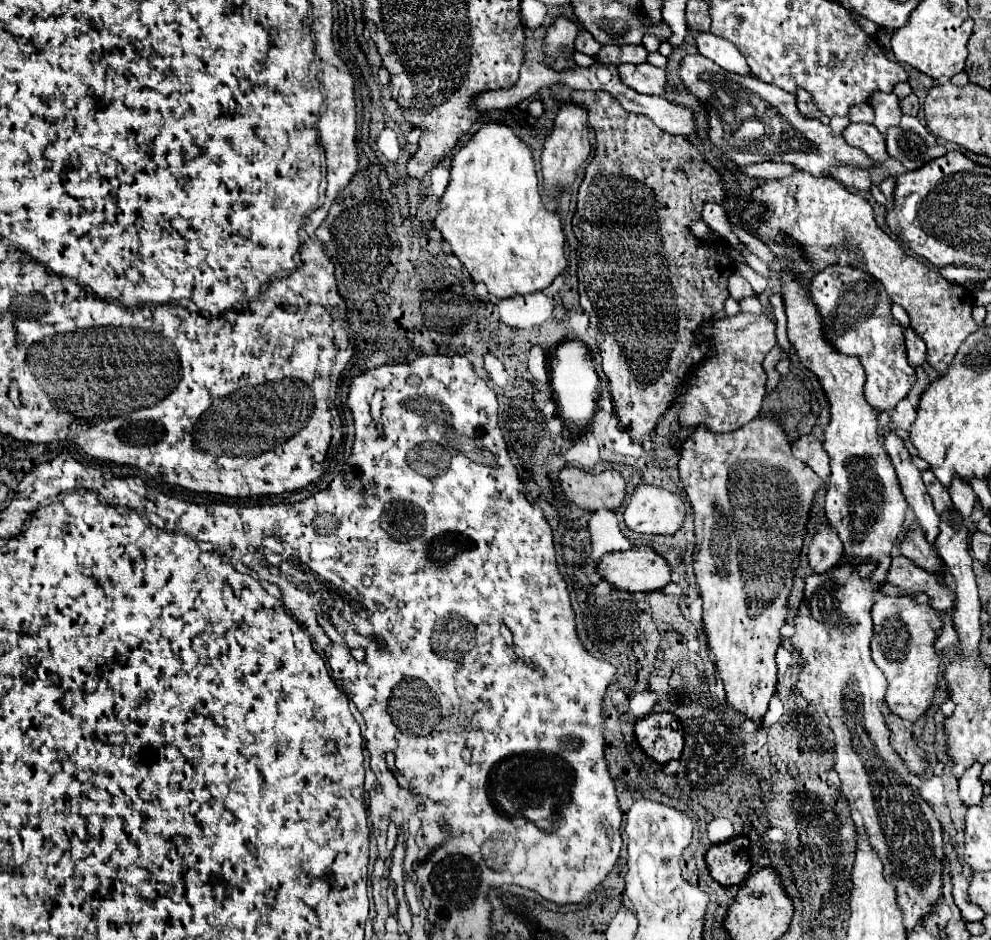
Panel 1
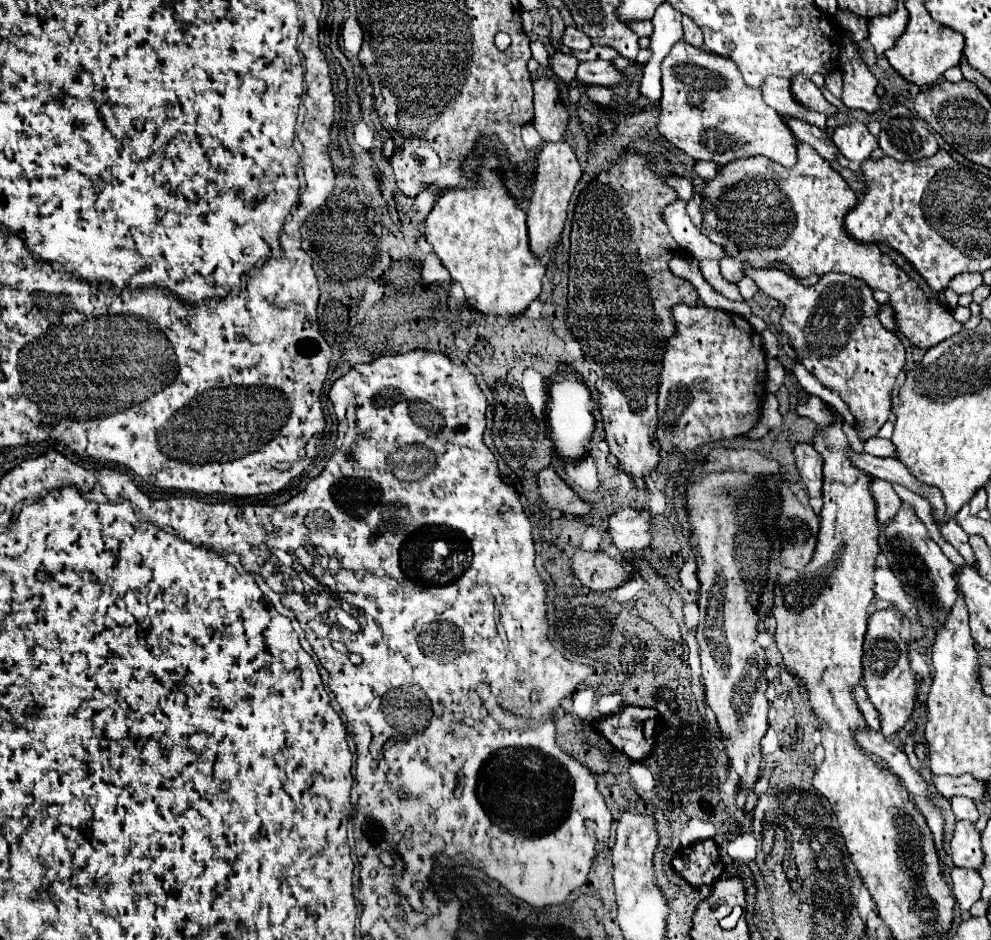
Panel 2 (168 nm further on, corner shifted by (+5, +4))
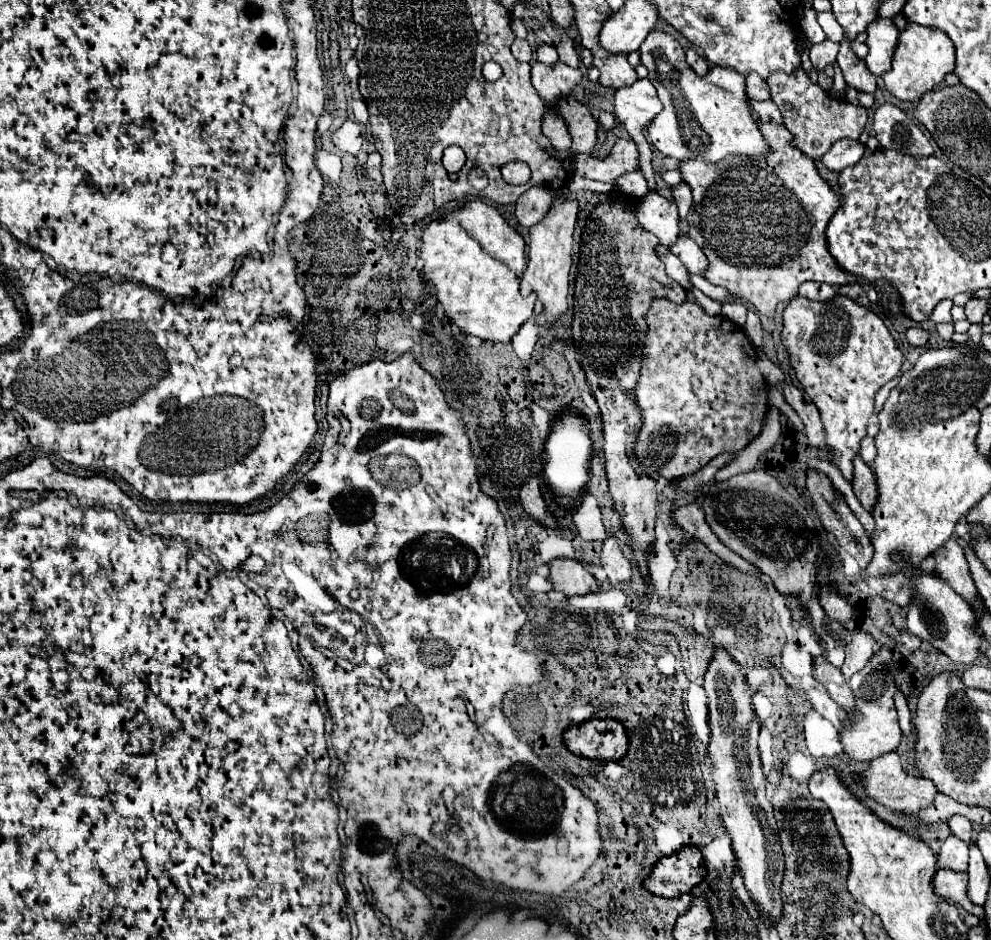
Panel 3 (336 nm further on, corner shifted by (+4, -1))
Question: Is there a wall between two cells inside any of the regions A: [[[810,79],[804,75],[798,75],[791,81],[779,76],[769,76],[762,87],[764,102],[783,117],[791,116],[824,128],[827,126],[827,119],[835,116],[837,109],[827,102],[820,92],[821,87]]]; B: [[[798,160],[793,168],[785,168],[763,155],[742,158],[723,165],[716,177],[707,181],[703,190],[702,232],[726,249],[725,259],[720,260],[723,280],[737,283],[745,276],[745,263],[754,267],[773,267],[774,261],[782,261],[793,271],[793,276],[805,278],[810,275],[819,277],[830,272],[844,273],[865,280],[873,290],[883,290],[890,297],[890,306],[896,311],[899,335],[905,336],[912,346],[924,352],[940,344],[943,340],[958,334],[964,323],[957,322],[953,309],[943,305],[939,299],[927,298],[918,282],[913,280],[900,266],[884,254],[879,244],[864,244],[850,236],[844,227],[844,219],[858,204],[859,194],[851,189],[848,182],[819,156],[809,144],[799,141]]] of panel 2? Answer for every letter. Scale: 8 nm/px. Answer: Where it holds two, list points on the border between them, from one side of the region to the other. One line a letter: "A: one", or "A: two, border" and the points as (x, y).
A: two, border (791, 81), (792, 93), (800, 102), (821, 111), (828, 117)
B: one

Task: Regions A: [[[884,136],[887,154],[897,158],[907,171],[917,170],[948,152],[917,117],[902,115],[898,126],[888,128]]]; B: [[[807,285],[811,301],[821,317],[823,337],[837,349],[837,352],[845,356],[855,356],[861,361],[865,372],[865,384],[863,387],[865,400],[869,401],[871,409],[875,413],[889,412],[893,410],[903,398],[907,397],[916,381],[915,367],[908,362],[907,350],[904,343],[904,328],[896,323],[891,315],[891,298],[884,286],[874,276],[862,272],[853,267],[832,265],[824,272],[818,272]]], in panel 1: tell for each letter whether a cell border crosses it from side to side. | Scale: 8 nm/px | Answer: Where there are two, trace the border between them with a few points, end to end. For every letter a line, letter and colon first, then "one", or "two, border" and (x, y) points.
A: one
B: one

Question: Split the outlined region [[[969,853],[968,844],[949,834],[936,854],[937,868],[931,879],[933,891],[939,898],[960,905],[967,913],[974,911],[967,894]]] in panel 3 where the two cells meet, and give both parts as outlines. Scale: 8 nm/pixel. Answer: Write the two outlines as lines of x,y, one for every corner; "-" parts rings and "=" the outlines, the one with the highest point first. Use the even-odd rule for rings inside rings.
949,834
939,853
936,854
938,868
956,872
966,872
969,861
969,845
955,835
=
937,867
935,874
932,874
931,885
939,898
960,905
967,913
974,911
967,894
969,884
966,872

